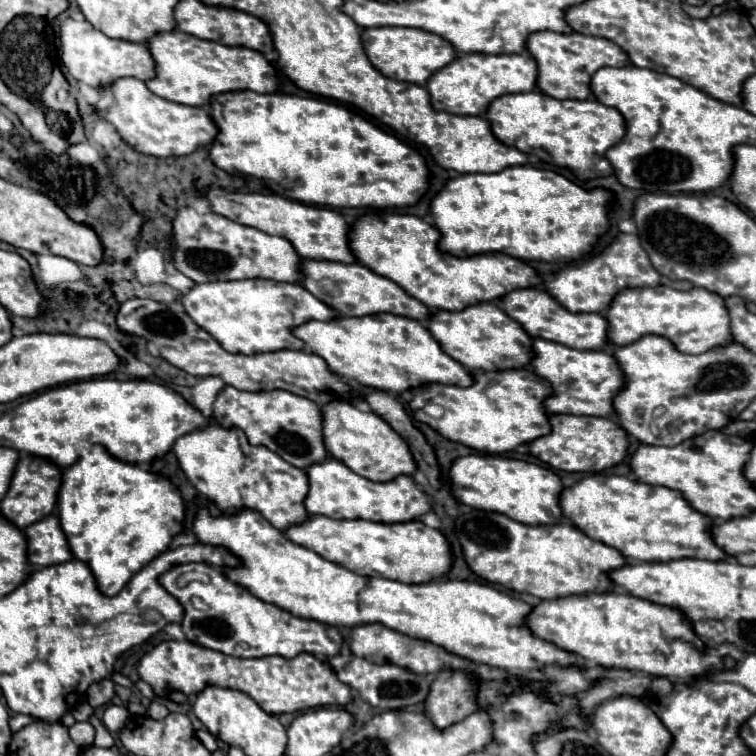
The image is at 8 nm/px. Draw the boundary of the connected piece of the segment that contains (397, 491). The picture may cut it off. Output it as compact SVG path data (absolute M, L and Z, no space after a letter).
M327 456L323 462L311 464L305 468L309 478L309 492L305 498L305 508L309 514L323 514L337 520L363 518L373 522L409 522L421 514L431 512L431 504L427 496L415 486L411 476L397 476L389 482L371 482L353 470L349 470L343 462Z

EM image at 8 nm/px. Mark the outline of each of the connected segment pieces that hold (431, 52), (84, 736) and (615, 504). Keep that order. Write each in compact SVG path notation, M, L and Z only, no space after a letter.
M367 28L361 32L361 40L369 62L383 76L421 86L433 72L447 66L455 58L455 50L447 40L419 28Z
M75 722L71 728L69 728L69 736L71 740L79 746L79 748L85 748L85 746L91 746L93 744L93 738L95 738L95 730L89 722Z
M591 474L561 490L561 512L589 538L619 550L629 560L667 562L677 558L723 560L725 552L711 540L711 518L695 512L679 492L649 486L625 476Z

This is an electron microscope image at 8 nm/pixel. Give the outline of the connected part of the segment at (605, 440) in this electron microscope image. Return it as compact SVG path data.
M549 414L551 432L529 442L529 452L541 462L563 472L601 472L619 464L627 452L627 432L613 418Z

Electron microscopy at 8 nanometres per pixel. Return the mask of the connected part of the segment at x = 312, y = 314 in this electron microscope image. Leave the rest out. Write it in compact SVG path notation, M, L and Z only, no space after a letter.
M225 280L195 284L187 294L179 298L189 318L211 334L227 352L257 354L275 350L301 350L305 344L291 334L291 328L307 320L335 318L335 310L329 310L323 302L317 302L297 282L273 282L273 280Z

